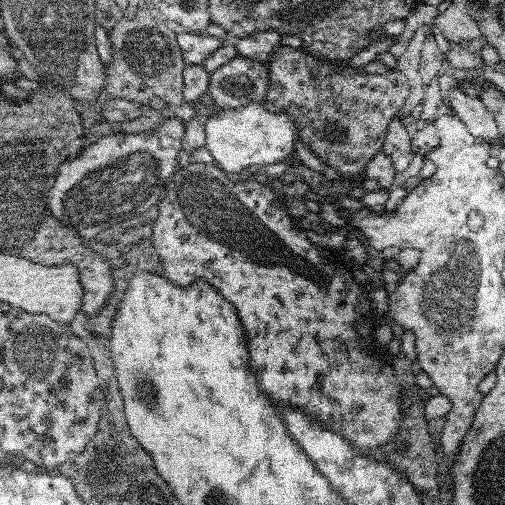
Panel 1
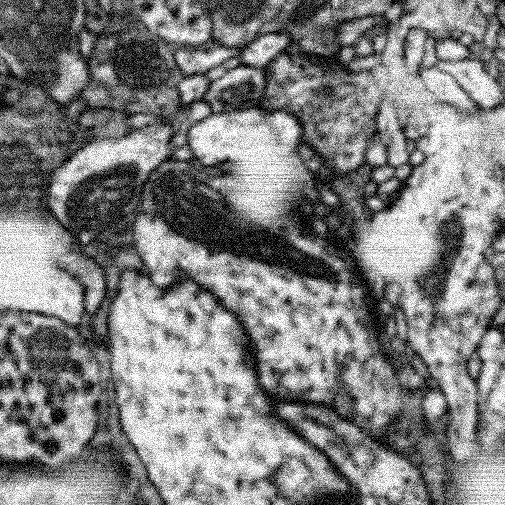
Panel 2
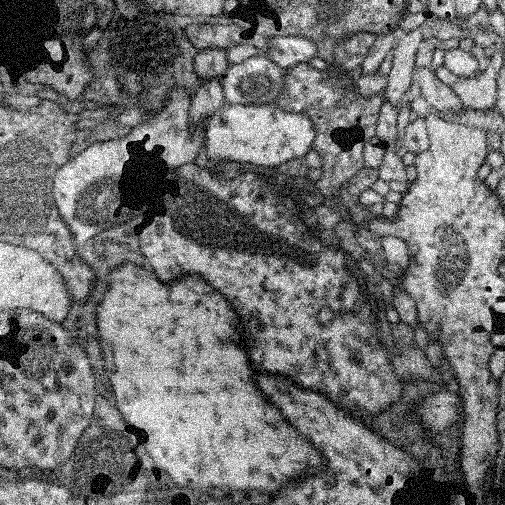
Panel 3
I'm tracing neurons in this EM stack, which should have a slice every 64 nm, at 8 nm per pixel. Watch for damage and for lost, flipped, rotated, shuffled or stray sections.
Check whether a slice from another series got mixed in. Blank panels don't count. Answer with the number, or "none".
none

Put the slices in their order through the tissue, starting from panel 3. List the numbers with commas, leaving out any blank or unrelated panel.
3, 2, 1

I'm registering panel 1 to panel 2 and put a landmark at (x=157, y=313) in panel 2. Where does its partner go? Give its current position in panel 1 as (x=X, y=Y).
(x=163, y=304)

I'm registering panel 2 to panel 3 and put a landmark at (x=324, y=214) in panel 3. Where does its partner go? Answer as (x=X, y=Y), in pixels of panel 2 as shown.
(x=331, y=219)

